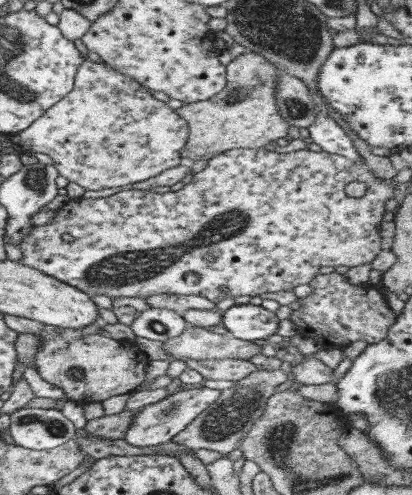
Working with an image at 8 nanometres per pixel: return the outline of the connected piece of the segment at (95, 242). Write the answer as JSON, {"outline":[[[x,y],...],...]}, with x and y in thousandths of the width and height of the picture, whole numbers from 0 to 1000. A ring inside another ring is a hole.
{"outline":[[[643,297],[626,301],[573,299],[549,303],[534,313],[522,313],[505,323],[502,335],[490,345],[466,356],[466,366],[447,374],[427,388],[376,390],[364,384],[311,382],[311,378],[277,394],[252,400],[199,400],[170,402],[133,426],[131,444],[109,455],[87,457],[49,489],[53,523],[44,533],[102,547],[138,568],[155,570],[180,582],[209,592],[216,602],[252,596],[277,602],[359,602],[379,594],[410,596],[481,596],[507,608],[534,610],[549,602],[573,596],[631,598],[641,592],[670,592],[677,588],[711,588],[723,576],[752,574],[767,556],[777,556],[779,539],[840,537],[845,541],[903,531],[913,517],[927,507],[922,489],[922,453],[937,426],[932,410],[959,396],[959,380],[949,372],[927,368],[913,358],[881,325],[850,325],[830,313],[803,311],[782,303],[762,307],[748,303],[718,303],[699,309],[672,309],[650,305]],[[854,366],[879,366],[891,374],[883,396],[847,398],[837,388],[840,374]],[[150,475],[175,475],[177,487],[155,487]],[[505,511],[519,511],[524,523],[500,523]]]}

